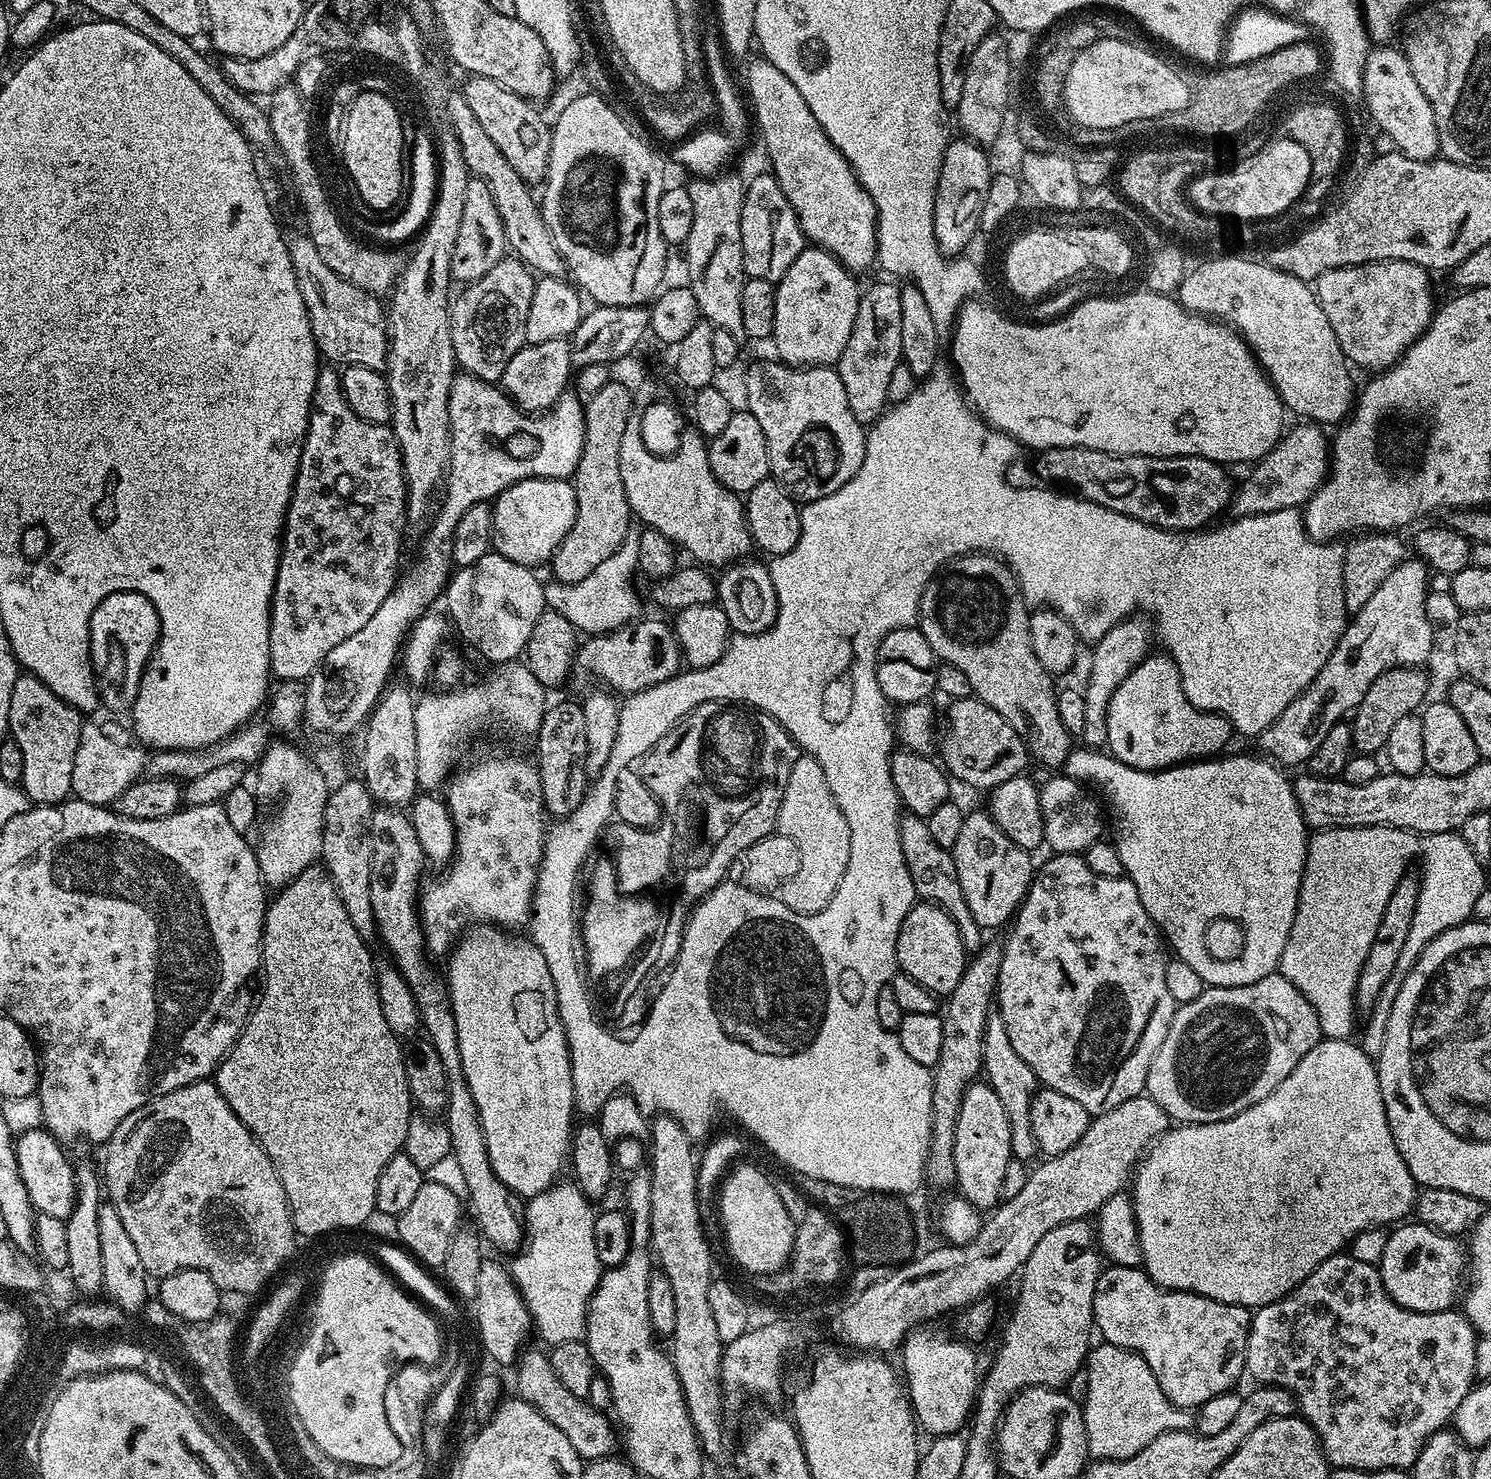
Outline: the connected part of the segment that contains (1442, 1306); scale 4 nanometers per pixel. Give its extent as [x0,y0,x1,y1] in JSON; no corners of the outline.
[1378,1223,1466,1312]

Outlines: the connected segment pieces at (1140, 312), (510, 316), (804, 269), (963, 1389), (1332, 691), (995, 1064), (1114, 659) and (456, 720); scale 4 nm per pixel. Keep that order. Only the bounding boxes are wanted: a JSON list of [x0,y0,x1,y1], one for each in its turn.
[[951,292,1285,466],[450,258,537,382],[771,246,861,368],[902,1326,978,1438],[1259,558,1432,766],[982,1010,1038,1162],[1079,614,1153,750],[414,659,542,790]]

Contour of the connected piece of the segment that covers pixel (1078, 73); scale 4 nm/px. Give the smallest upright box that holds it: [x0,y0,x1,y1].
[1063,38,1185,128]

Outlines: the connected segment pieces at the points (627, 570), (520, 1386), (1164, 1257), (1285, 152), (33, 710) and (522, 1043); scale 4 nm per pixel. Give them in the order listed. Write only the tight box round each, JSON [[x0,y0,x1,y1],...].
[[556,530,640,634],[515,1348,618,1462],[1130,1038,1418,1310],[1186,139,1311,222],[8,674,82,805],[446,922,576,1198]]

